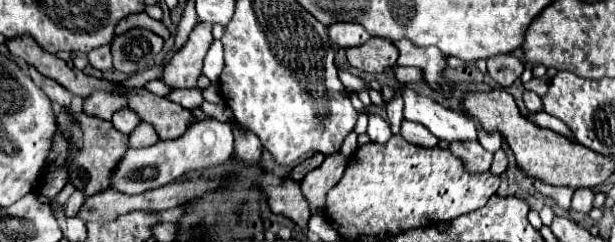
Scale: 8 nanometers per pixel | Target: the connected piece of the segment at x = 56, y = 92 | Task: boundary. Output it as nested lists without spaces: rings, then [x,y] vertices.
[[[33,66],[29,68],[29,74],[31,74],[31,78],[45,90],[45,94],[49,94],[49,98],[53,98],[55,104],[59,104],[59,106],[63,106],[63,108],[67,108],[67,106],[71,104],[73,94],[71,94],[69,90],[65,90],[59,82],[55,82],[55,80],[51,80],[51,78],[45,78],[45,76],[39,74]]]

